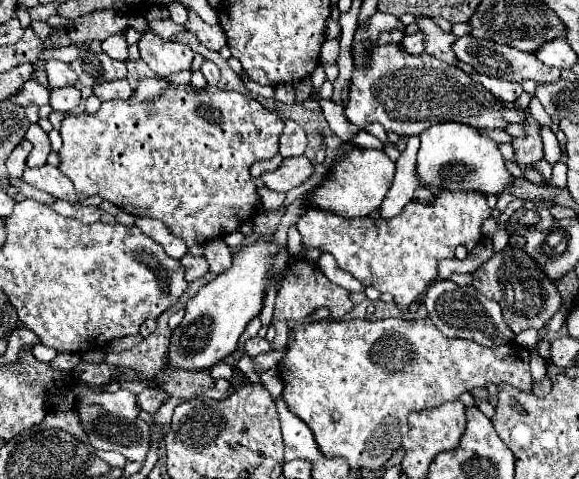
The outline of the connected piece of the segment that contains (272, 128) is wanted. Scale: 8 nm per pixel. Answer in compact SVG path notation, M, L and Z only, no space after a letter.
M155 77L141 79L135 93L125 101L101 103L99 111L93 115L67 115L59 131L63 137L59 169L75 185L79 201L99 195L119 209L125 209L125 213L159 219L175 237L191 247L239 231L243 223L253 221L259 213L267 211L261 205L249 169L255 161L275 157L283 121L275 111L269 111L259 101L251 103L251 97L241 93L223 91L219 87L175 87L173 83Z

